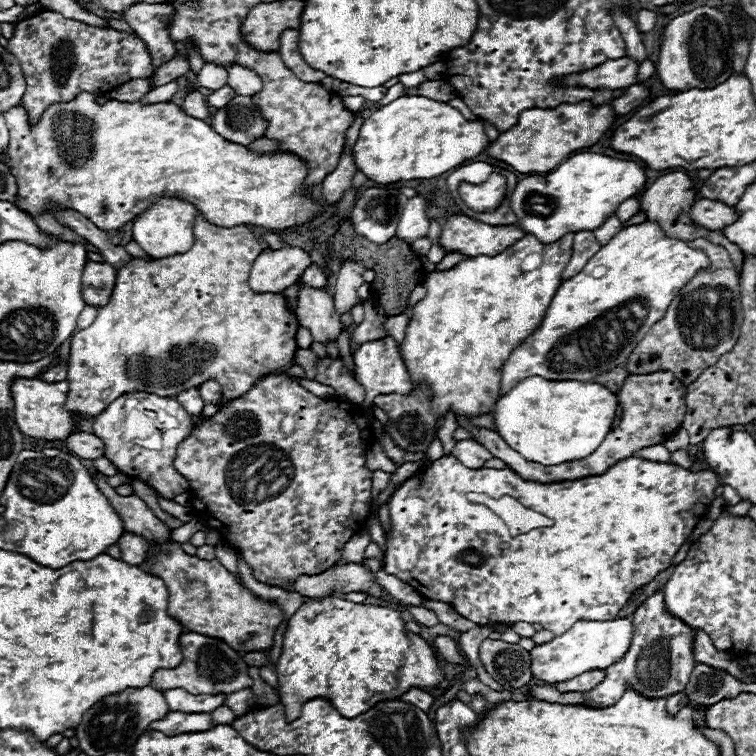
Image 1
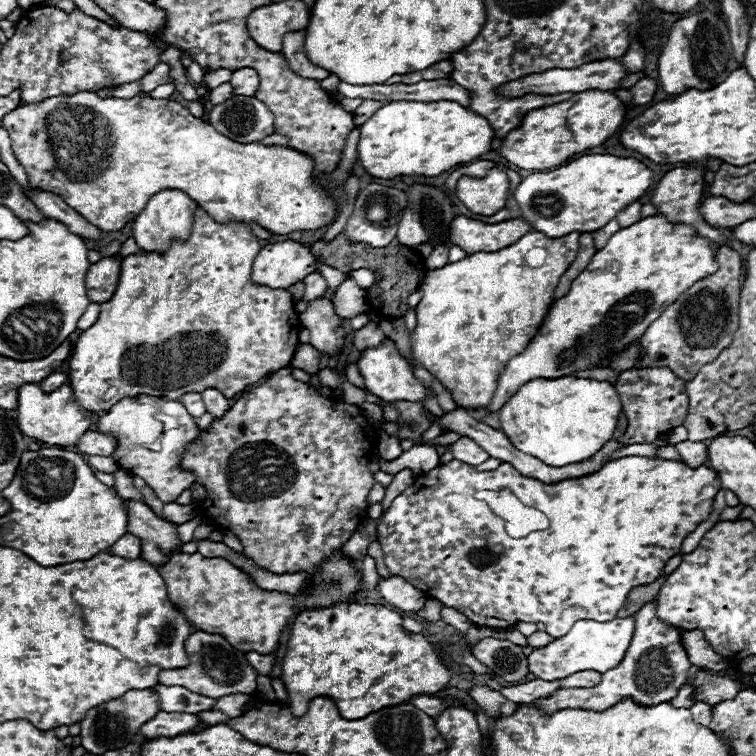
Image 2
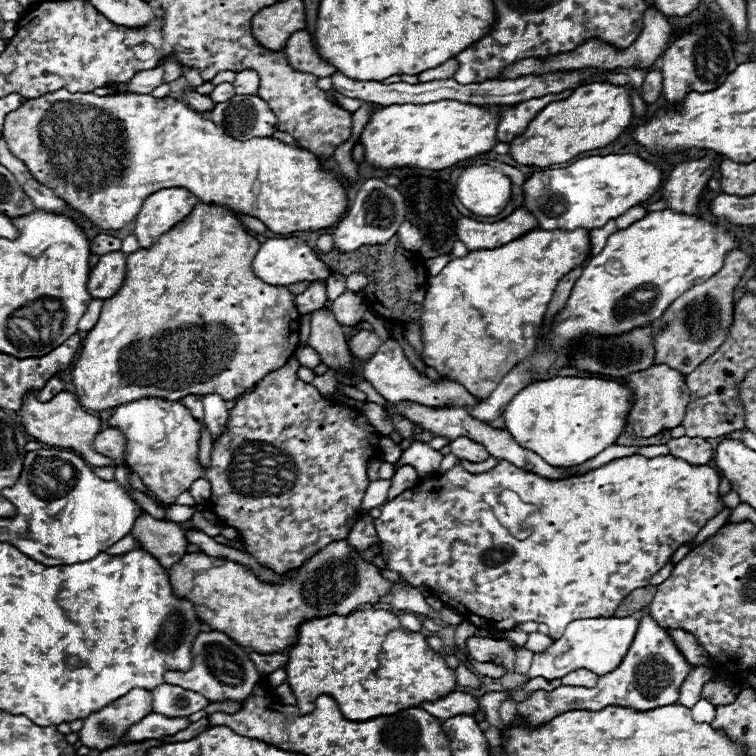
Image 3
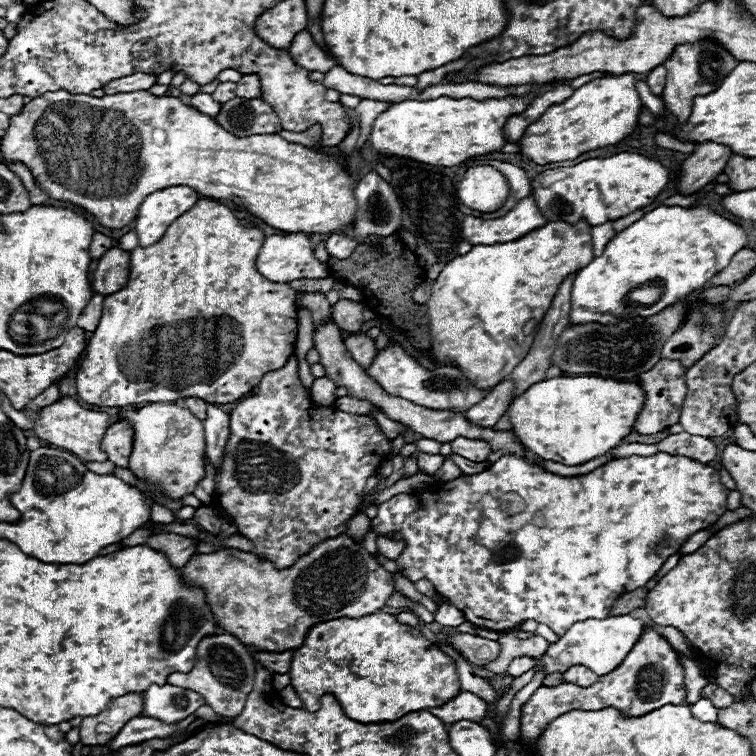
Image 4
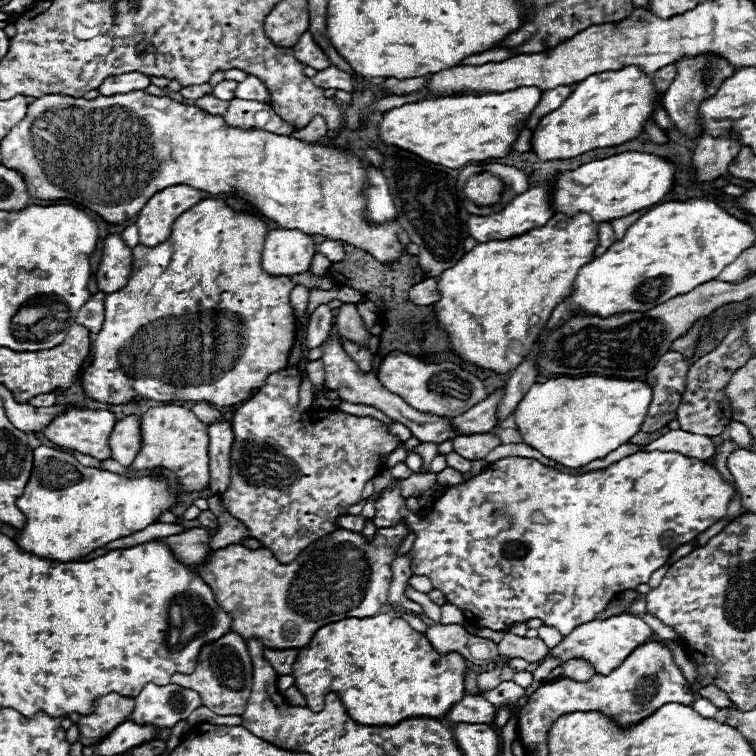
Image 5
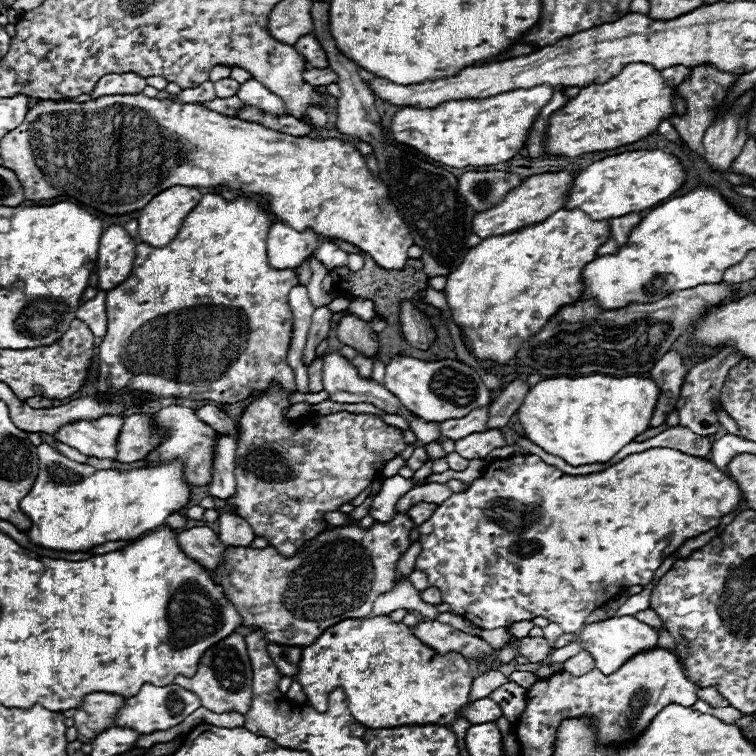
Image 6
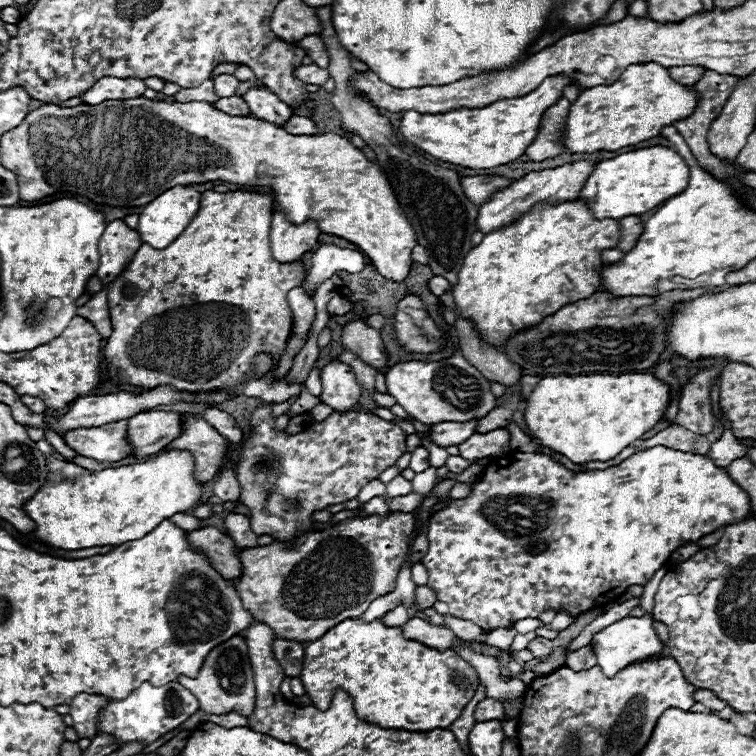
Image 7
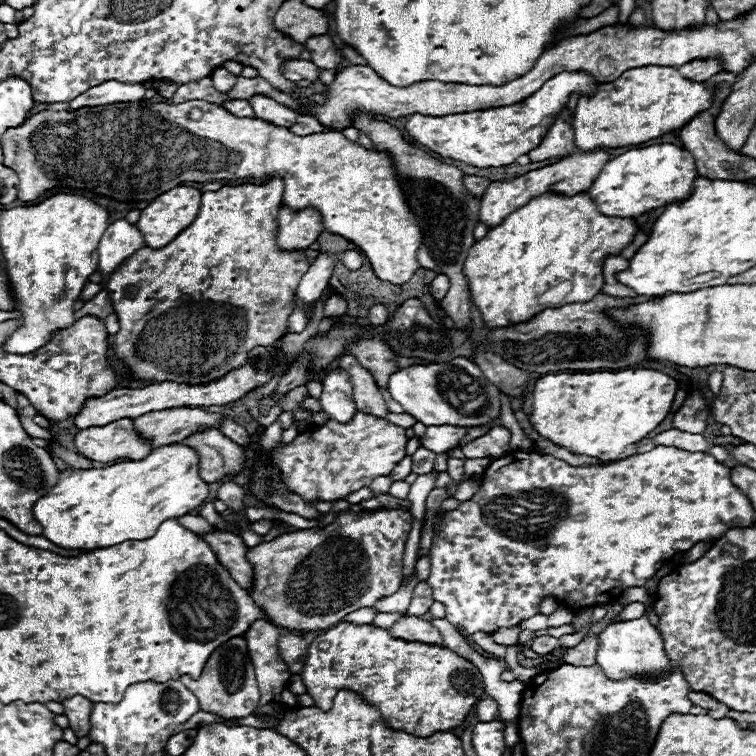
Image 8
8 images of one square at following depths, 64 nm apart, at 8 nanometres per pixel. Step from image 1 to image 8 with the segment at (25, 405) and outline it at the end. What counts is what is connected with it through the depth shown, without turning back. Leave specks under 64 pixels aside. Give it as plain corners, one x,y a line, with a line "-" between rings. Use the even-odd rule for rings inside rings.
122,418
106,426
78,430
72,442
76,452
96,462
114,462
120,458
138,460
150,454
150,444
140,440
130,418

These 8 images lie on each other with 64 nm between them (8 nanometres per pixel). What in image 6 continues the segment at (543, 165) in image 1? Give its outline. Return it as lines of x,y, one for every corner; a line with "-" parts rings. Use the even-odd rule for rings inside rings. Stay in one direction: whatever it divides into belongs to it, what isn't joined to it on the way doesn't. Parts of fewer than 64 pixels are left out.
642,62
628,64
612,80
580,88
578,96
570,98
562,110
550,116
544,150
550,156
574,158
586,152
612,150
638,142
640,138
654,134
662,118
670,118
672,112
684,112
684,102
680,98
674,100
672,90
674,88
666,86
660,72
652,66

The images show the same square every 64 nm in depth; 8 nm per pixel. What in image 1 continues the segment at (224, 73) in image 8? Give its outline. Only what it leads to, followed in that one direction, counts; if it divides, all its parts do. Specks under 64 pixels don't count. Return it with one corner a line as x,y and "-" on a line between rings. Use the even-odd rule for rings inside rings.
222,86
218,90
214,90
210,96
208,96
208,104
218,108
218,106
226,106
226,102
230,102
234,98
234,90
230,86

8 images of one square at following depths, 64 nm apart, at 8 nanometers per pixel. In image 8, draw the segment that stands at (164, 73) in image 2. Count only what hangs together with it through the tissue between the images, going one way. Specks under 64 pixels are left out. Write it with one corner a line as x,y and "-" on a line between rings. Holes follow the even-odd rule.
102,82
78,98
70,100
68,110
76,110
82,106
100,106
100,104
114,104
114,102
136,102
144,99
146,86
144,84
124,84
124,82

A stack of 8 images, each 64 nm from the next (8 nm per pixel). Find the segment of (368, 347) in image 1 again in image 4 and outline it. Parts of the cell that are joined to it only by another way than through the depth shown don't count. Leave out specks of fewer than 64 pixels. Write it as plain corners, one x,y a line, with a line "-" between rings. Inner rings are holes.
390,344
384,350
380,350
366,370
390,396
406,398
418,406
430,408
430,410
452,410
452,412
466,412
470,406
478,404
484,398
484,392
472,388
472,384
456,370
456,368
436,368
434,372
422,368
414,358
410,358
402,346

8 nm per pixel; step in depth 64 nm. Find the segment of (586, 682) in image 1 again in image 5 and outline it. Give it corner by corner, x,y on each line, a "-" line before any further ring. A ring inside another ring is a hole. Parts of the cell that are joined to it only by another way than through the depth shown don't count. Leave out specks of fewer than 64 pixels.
570,660
568,664
562,666
562,670
566,678
574,678
576,682
588,682
596,674
594,668
584,660

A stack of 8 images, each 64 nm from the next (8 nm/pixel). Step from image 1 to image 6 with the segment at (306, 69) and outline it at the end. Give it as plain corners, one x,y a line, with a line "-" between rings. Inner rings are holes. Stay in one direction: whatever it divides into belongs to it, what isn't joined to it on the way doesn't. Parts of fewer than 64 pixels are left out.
306,34
302,36
294,48
298,50
298,54
302,54
306,58
306,62
310,62
314,68
328,68
328,58
320,46
320,42
312,36
312,34

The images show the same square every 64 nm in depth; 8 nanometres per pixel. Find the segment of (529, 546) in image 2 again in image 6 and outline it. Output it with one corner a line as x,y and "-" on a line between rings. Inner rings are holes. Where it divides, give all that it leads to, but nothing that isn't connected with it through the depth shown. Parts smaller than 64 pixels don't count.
650,448
640,454
630,454
624,460
620,460
618,464
606,468
604,472
592,472
592,474
584,474
584,476
564,474
558,468
542,462
538,456
516,456
516,458
508,458
508,460
494,460
494,462
490,462
488,472
484,476
476,478
470,484
470,488
466,488
464,492
450,494
450,498
446,498
442,504
438,504
434,514
424,524
418,526
418,530
420,530
418,542
422,546
422,552
418,554
414,568
428,576
430,586
434,586
442,592
442,600
446,604
450,604
452,610
456,610
460,616
464,616
466,620
470,620
478,628
486,628
486,630
508,628
514,622
532,620
536,616
542,616
550,622
560,624
564,632
576,632
582,628
584,620
596,608
602,608
622,588
630,588
636,584
646,586
652,580
658,566
672,552
676,552
686,540
696,538
698,534
704,534
706,530
716,528
720,524
720,520
740,504
740,500
742,500
742,492
740,492
738,484
734,480
730,480
726,474
722,474
712,462
708,462
706,458
682,454
672,448
-
392,476
384,482
384,486
382,486
380,494
374,498
374,504
370,510
370,516
376,522
390,522
394,518
394,514
398,514
396,504
398,504
400,496
406,492
402,485
407,485
407,481
410,480
402,476
-
536,508
538,508
538,520
512,520
510,518
512,514
518,514
518,518
526,518

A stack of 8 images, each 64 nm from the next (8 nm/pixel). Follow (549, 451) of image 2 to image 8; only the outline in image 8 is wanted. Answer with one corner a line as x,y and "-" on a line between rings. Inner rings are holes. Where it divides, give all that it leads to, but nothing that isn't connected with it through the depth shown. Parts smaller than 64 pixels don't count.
646,368
548,374
534,386
530,424
542,438
572,454
612,462
620,458
626,446
646,438
668,416
676,388
674,378

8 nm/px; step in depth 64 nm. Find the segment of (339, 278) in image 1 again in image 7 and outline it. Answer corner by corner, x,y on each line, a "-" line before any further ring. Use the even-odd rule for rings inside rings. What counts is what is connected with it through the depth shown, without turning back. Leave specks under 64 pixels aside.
352,320
342,326
342,346
358,354
358,358
366,360
374,368
388,368
388,354
384,350
380,332
370,328
364,320

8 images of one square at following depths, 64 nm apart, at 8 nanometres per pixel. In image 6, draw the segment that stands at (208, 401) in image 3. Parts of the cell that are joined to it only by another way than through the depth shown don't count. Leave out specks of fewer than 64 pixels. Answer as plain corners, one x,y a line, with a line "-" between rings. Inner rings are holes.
218,434
226,436
214,442
214,464
212,464
212,482
210,482
210,496
216,498
230,498
236,490
236,480
234,480
234,452
236,452
236,438
230,434

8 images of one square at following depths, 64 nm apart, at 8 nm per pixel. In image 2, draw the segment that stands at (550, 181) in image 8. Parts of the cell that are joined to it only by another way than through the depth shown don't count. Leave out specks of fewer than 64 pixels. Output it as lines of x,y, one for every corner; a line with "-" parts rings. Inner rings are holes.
456,216
450,224
448,242
452,246
460,246
466,254
476,252
494,252
514,244
530,232
530,224
522,218
498,222
498,224
484,224
480,220
472,220
466,216

